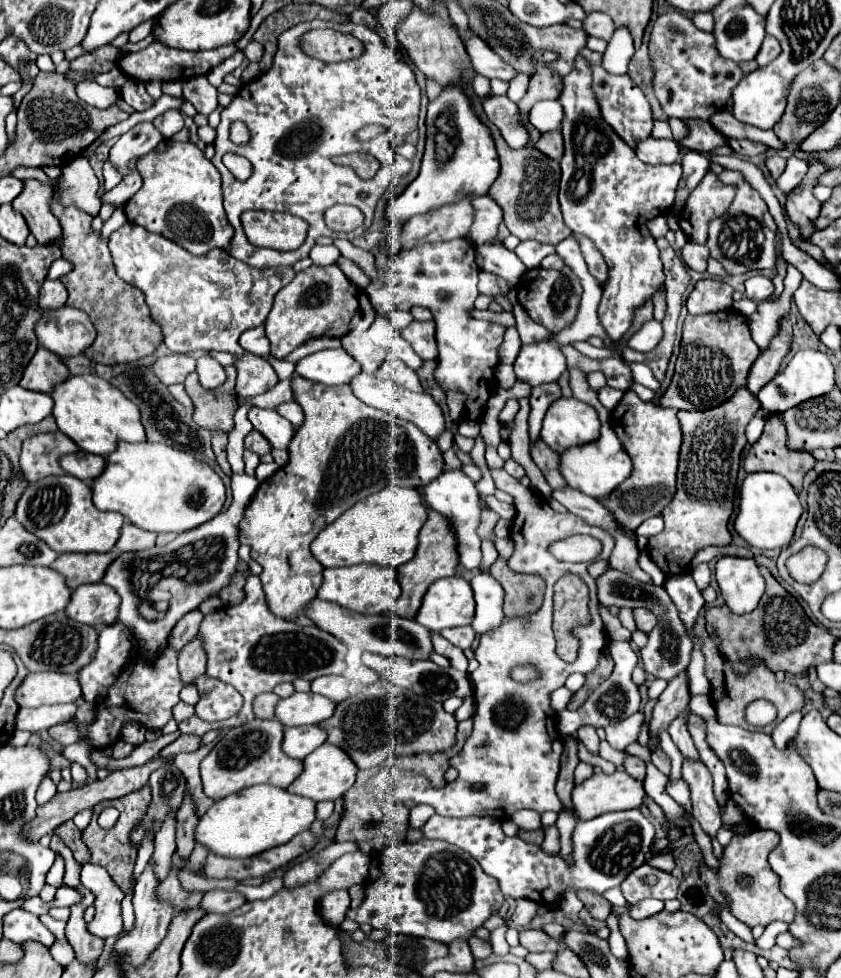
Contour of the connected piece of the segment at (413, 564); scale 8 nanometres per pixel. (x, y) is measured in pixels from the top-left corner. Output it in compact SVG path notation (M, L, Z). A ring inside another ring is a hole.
M427 507L427 513L429 513L429 517L427 517L427 523L423 525L423 529L419 533L419 547L417 547L415 557L397 569L399 583L401 583L401 595L399 595L399 599L391 611L399 617L405 617L405 619L413 619L417 615L427 587L435 579L455 575L455 569L459 565L455 531L451 531L451 523L447 523L447 519L443 519L443 515L439 515L437 511L431 511L431 507Z

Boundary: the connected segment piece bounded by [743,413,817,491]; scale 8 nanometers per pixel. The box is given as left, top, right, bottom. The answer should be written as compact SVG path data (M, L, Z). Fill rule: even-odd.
M771 413L765 423L761 439L751 445L745 455L743 469L747 473L773 471L789 479L789 483L801 491L803 477L813 469L817 459L809 451L791 451L787 447L787 431L783 427L781 413Z

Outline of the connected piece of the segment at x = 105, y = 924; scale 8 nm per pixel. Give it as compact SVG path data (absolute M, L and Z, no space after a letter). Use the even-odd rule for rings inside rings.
M81 871L81 883L91 889L97 899L95 899L95 917L87 925L87 931L95 937L107 939L107 937L119 937L123 933L123 919L121 919L121 901L123 901L123 891L111 881L109 873L91 873L91 871Z

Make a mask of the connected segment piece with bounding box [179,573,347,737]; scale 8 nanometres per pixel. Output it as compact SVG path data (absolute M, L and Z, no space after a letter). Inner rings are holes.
M247 575L245 583L245 599L235 607L221 607L209 615L205 615L199 627L199 639L203 641L203 649L207 655L207 669L205 675L219 679L223 683L233 685L245 699L243 709L239 715L225 719L221 723L207 723L197 715L179 723L181 733L191 735L205 735L213 729L229 729L253 721L253 699L259 693L273 691L275 685L283 681L297 679L297 659L299 659L299 679L313 681L321 675L341 675L345 671L345 645L335 639L333 635L317 629L317 627L299 627L291 621L279 619L271 615L265 593L261 589L261 579L255 575Z

